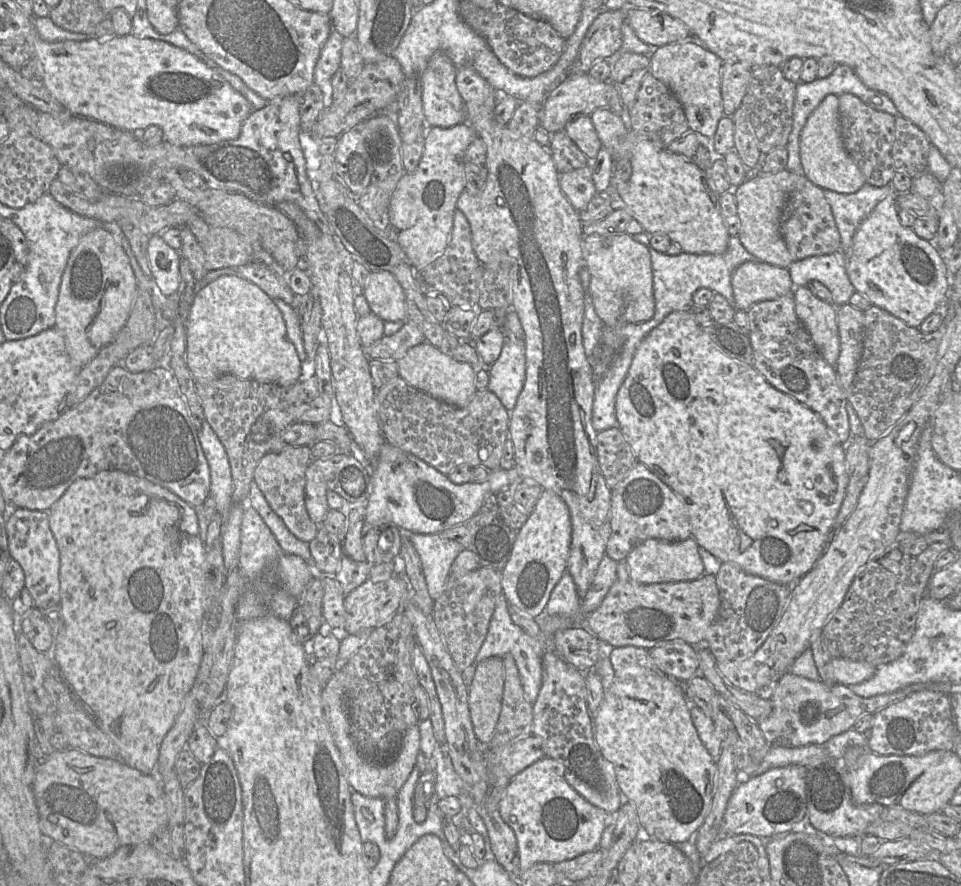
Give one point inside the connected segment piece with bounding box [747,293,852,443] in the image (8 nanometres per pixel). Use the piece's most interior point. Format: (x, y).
(783, 352)

